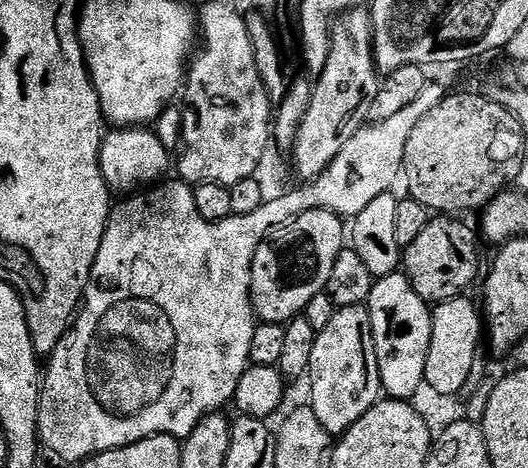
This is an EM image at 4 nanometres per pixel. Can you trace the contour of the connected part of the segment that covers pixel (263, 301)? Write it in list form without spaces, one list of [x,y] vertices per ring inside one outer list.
[[[332,211],[301,213],[289,225],[273,230],[252,259],[250,303],[255,318],[280,325],[305,314],[308,303],[324,292],[328,275],[332,275],[332,263],[336,263],[336,255],[343,248],[344,221]]]

